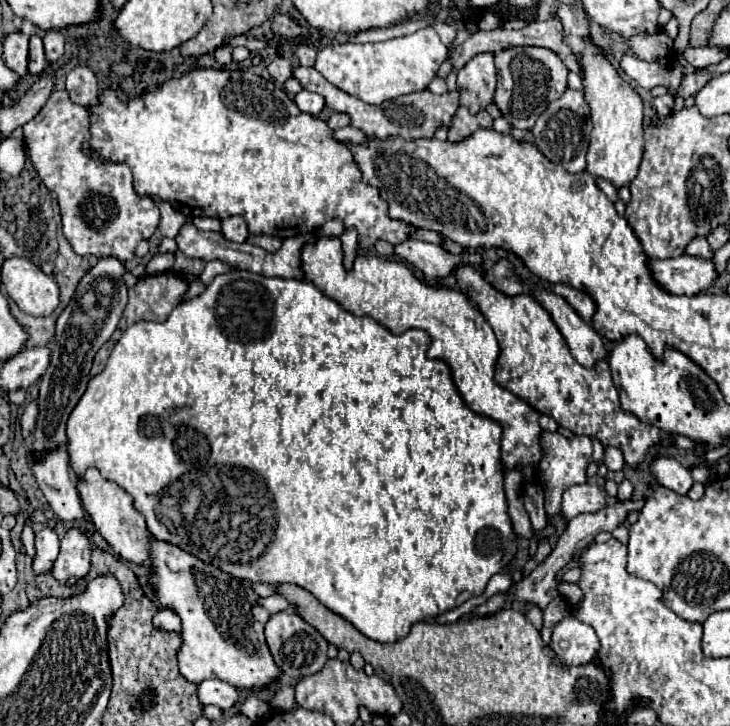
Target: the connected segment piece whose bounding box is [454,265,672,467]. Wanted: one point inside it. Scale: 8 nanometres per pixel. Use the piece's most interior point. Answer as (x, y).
(534, 363)

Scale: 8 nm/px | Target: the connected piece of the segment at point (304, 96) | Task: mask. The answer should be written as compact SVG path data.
M300 91L296 97L294 97L296 105L300 111L304 113L310 113L310 115L318 115L322 109L324 109L324 97L318 95L318 93L312 93L312 91Z

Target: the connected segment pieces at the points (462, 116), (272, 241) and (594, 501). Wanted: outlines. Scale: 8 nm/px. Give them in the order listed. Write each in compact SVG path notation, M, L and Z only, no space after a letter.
M460 107L458 113L454 115L454 125L452 125L450 131L448 131L448 141L450 141L450 143L464 141L464 139L470 137L476 129L482 129L482 127L484 127L484 129L492 129L492 123L494 123L494 119L492 119L486 111L482 111L482 113L478 113L478 115L470 115L468 109Z
M249 235L247 242L256 244L271 253L276 252L282 246L282 239L267 235Z
M572 485L562 493L560 517L570 521L580 513L594 513L604 507L604 493L596 485Z

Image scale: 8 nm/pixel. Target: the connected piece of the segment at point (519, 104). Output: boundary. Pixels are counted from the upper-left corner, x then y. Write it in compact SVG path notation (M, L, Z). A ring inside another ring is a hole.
M514 47L496 53L496 73L498 87L494 95L494 103L502 111L504 119L518 129L532 129L536 119L544 113L546 101L558 99L568 87L568 69L562 65L556 53L542 47Z

